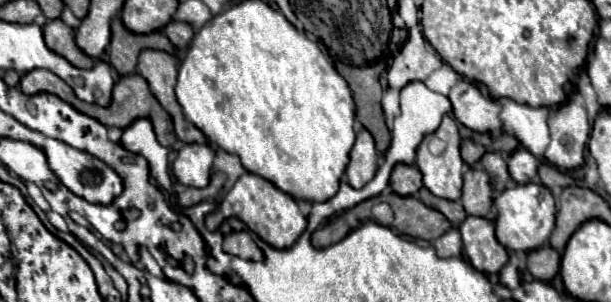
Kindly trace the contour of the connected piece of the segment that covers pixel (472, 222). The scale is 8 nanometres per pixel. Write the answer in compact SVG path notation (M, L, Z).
M469 215L461 223L459 233L469 263L485 275L497 275L507 263L507 251L495 237L493 221Z

